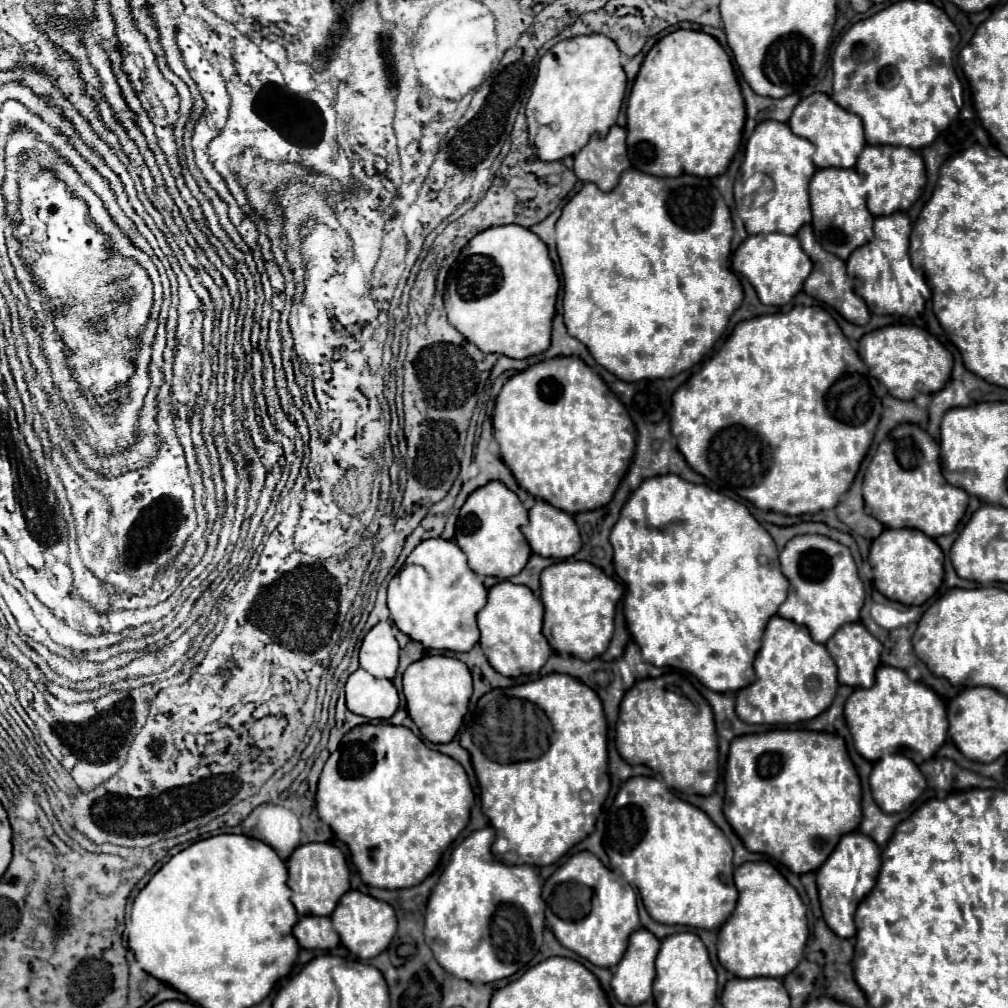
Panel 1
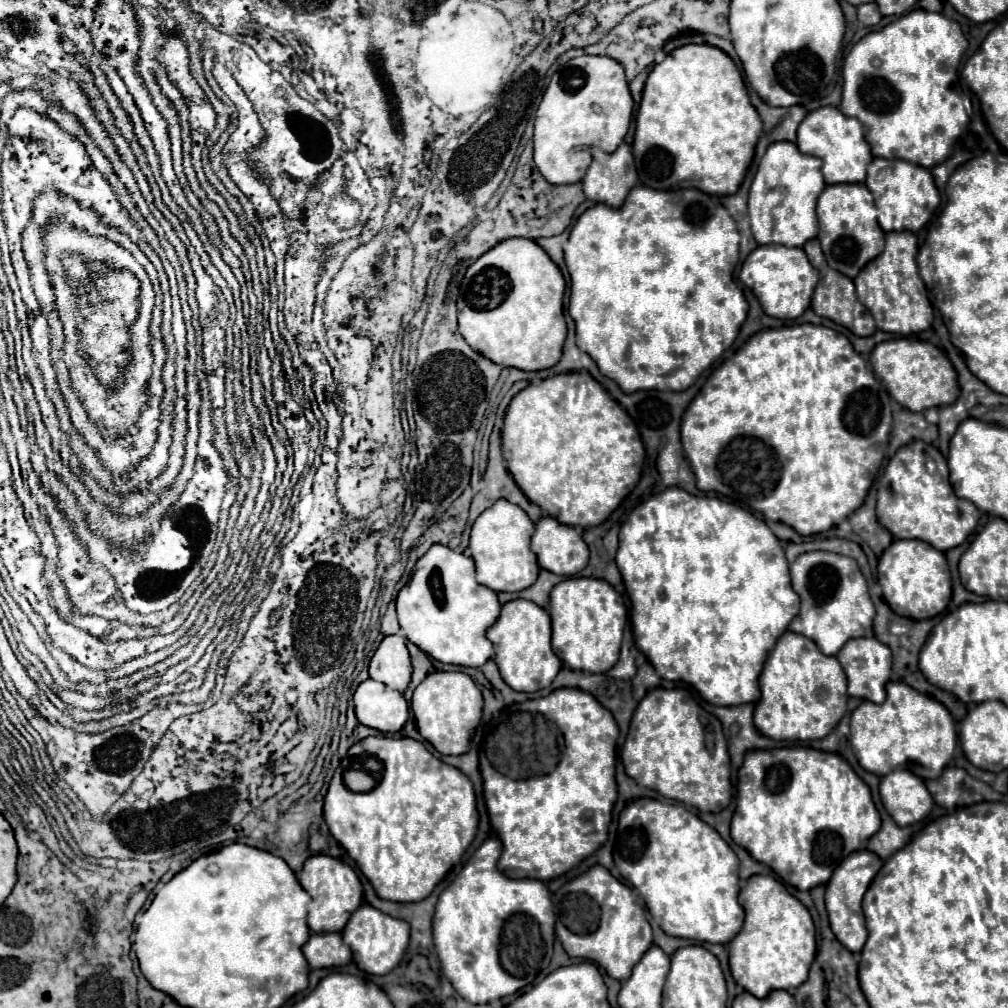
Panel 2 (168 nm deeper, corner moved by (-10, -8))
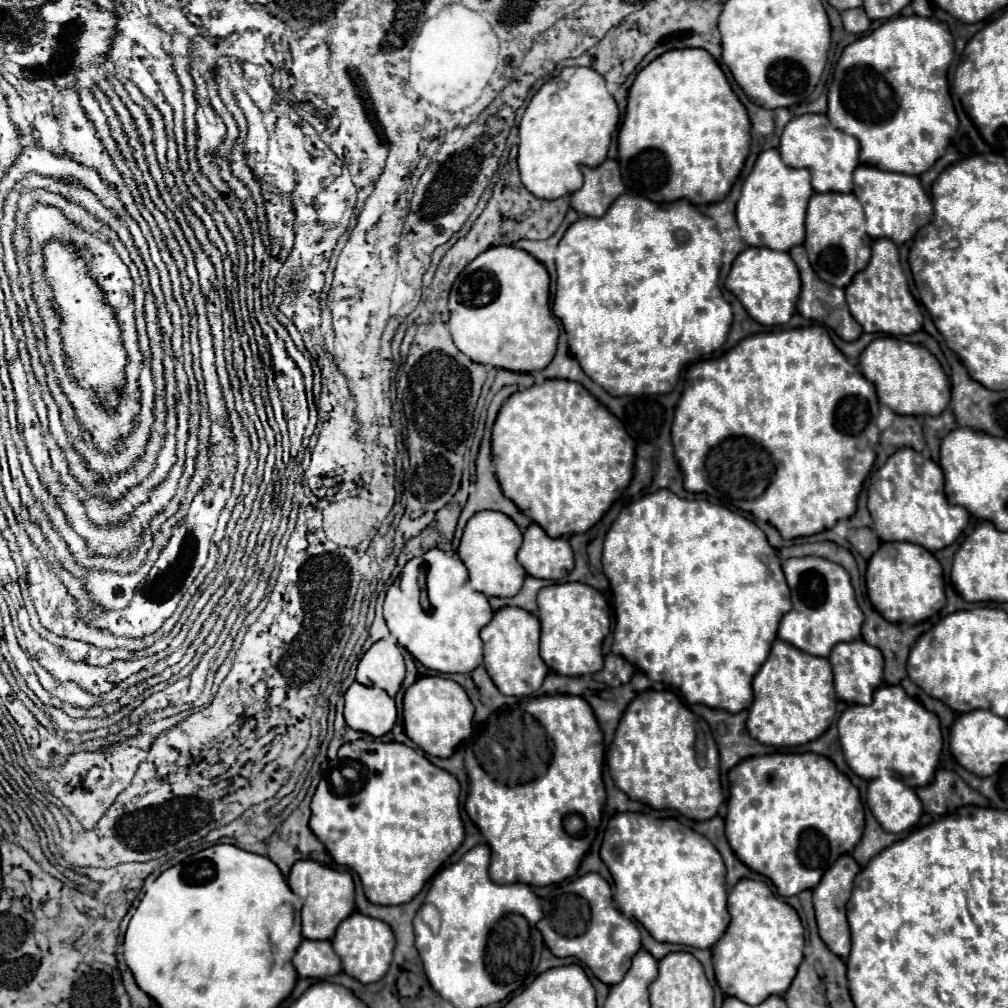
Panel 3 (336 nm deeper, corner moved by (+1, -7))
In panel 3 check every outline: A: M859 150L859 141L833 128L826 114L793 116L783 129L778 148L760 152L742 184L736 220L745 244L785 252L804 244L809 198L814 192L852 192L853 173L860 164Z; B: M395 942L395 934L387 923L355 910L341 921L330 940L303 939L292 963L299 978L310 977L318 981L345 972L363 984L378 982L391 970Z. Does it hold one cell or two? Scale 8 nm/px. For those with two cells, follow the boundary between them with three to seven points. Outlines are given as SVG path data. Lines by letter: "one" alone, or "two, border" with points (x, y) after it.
A: two, border (778, 148), (780, 157), (789, 166), (806, 167), (810, 171), (814, 191)
B: two, border (330, 940), (332, 949), (340, 960), (342, 971)

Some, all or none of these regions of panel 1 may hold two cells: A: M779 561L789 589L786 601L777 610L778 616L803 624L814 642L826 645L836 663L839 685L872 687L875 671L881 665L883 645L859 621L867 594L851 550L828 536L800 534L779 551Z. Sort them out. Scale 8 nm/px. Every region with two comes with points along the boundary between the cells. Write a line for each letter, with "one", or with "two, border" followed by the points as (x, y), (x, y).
A: two, border (859, 621), (851, 621), (842, 625), (825, 644)

